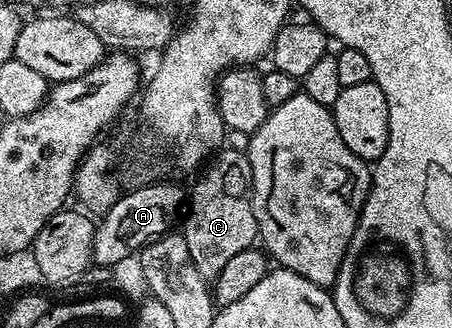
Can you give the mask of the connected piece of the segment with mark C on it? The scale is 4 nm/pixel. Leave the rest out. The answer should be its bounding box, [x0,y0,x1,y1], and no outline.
[181,148,259,281]

